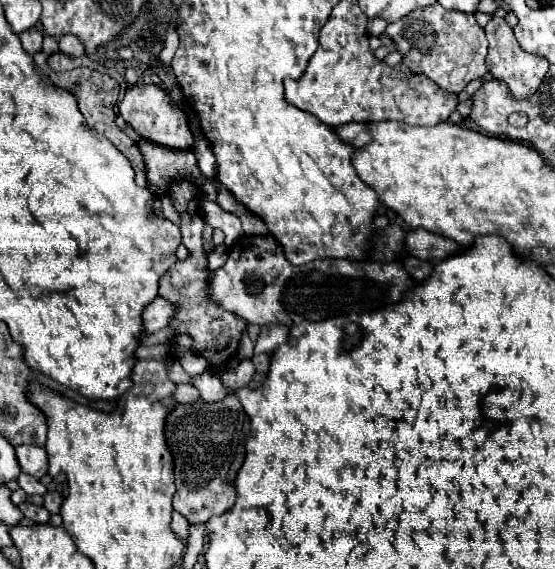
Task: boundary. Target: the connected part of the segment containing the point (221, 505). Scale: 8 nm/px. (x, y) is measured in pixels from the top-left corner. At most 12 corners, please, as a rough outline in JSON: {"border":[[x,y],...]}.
{"border":[[176,407],[164,423],[174,511],[206,523],[236,503],[226,481],[244,407]]}

